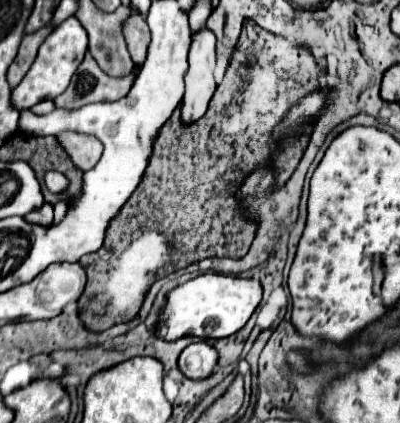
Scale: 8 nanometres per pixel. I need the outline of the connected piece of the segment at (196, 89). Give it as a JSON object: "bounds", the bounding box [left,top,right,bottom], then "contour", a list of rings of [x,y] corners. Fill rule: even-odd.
{"bounds":[182,29,216,123],"contour":[[[200,29],[190,45],[188,53],[190,69],[186,73],[186,93],[182,101],[182,119],[186,123],[200,119],[216,91],[214,67],[216,67],[216,35],[210,29]]]}

